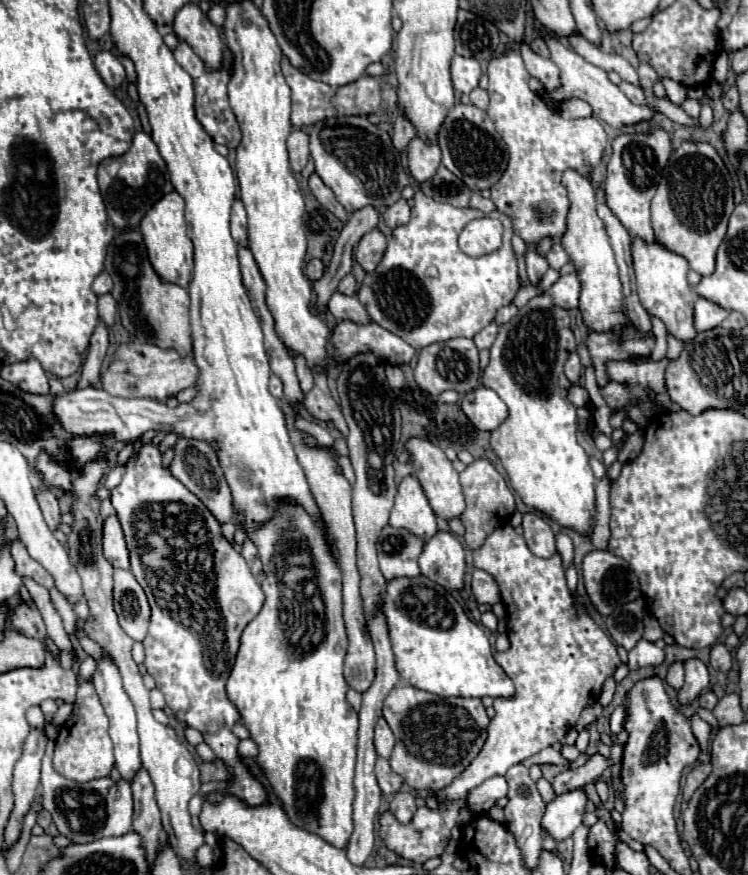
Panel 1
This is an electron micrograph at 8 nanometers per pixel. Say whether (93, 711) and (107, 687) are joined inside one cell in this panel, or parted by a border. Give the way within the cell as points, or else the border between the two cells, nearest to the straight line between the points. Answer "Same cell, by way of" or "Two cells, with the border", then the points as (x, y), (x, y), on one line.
Two cells, with the border (91, 679), (109, 719), (109, 734), (114, 744), (114, 767)

